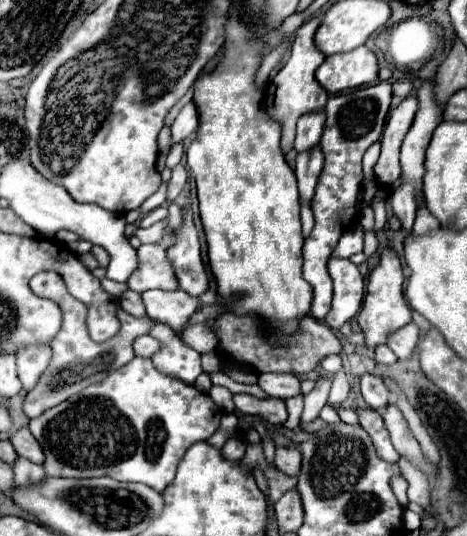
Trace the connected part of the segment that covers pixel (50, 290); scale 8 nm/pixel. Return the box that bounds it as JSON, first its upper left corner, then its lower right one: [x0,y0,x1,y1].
[23,272,155,418]

